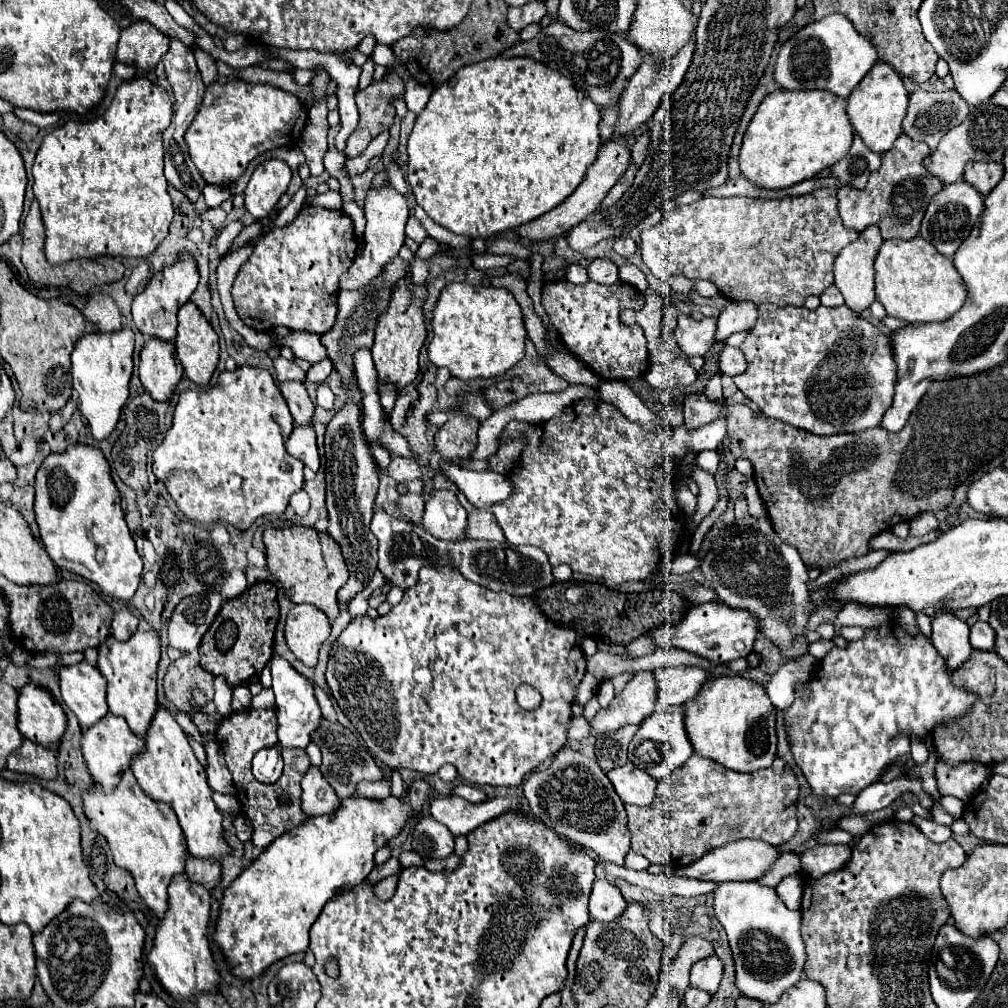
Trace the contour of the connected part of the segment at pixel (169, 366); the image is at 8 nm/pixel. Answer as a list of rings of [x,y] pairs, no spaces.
[[[151,338],[139,360],[139,378],[151,396],[159,402],[169,400],[173,388],[181,380],[183,370],[175,360],[175,344],[163,342],[161,338]]]

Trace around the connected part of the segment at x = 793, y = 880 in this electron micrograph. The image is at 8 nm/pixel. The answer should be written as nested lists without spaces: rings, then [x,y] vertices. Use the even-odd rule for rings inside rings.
[[[793,874],[793,876],[785,876],[777,886],[775,892],[779,894],[779,898],[783,900],[783,904],[791,910],[799,910],[801,908],[801,896],[803,896],[803,880]]]

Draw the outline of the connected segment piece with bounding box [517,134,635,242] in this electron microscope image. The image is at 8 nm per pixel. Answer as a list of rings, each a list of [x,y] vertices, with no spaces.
[[[633,134],[629,136],[623,136],[621,138],[613,138],[609,136],[601,148],[599,148],[599,154],[597,154],[597,160],[593,162],[593,166],[587,170],[587,176],[583,178],[583,182],[577,186],[577,190],[563,202],[559,204],[555,210],[543,214],[543,218],[537,218],[533,222],[529,222],[527,226],[519,226],[517,232],[527,238],[527,240],[549,240],[549,238],[559,238],[563,234],[567,234],[567,230],[571,230],[573,226],[577,226],[579,222],[583,222],[589,214],[593,214],[603,198],[607,196],[607,192],[615,186],[615,182],[619,180],[619,176],[623,176],[623,170],[627,170],[627,166],[631,164],[631,146],[633,146]]]

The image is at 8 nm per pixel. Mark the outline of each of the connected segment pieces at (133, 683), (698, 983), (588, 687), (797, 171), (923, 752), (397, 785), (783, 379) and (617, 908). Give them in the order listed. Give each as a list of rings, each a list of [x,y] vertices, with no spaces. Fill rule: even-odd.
[[[153,630],[135,632],[127,642],[117,642],[115,638],[107,638],[99,646],[97,668],[107,678],[107,704],[111,714],[127,720],[131,732],[135,736],[145,738],[147,726],[151,726],[151,718],[155,718],[155,710],[159,708],[157,700],[157,664],[159,664],[159,640]]]
[[[717,956],[699,960],[691,968],[691,986],[699,990],[707,990],[709,994],[715,994],[721,982],[721,974],[723,974],[723,966]]]
[[[587,672],[585,678],[581,680],[579,690],[577,690],[577,702],[579,704],[587,704],[597,694],[597,688],[599,688],[599,680],[593,674]]]
[[[777,90],[765,96],[747,126],[739,150],[739,168],[755,186],[783,190],[839,162],[847,154],[851,140],[853,126],[845,110],[845,100],[825,90]]]
[[[913,740],[913,752],[911,752],[911,758],[915,760],[915,764],[925,764],[925,762],[927,762],[927,756],[929,756],[927,746]]]
[[[397,769],[392,770],[392,786],[391,786],[391,795],[397,798],[401,798],[405,793],[406,789],[403,784],[401,775]]]
[[[761,304],[757,324],[753,326],[749,338],[741,344],[741,352],[747,358],[747,372],[733,378],[737,388],[753,404],[757,404],[757,408],[767,414],[767,418],[787,422],[819,436],[875,428],[881,424],[885,410],[893,402],[893,386],[897,376],[889,338],[865,318],[855,316],[847,306],[819,306],[815,310],[807,310],[803,306],[779,308]]]
[[[597,880],[593,884],[591,902],[589,902],[591,918],[599,922],[611,922],[623,914],[625,906],[627,906],[627,900],[619,892],[619,888],[609,884],[607,880]]]

